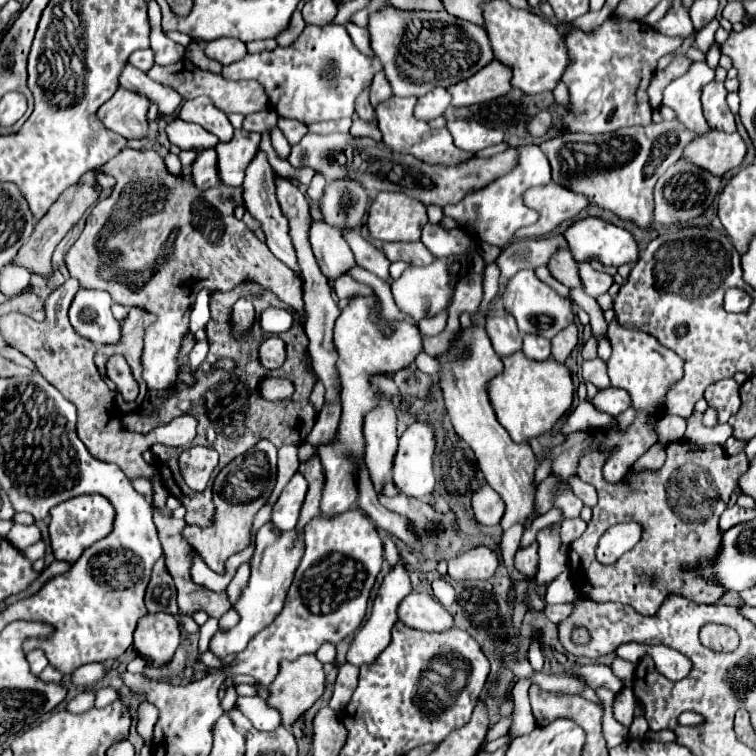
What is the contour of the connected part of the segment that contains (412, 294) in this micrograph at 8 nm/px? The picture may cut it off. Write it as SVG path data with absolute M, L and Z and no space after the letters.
M438 259L436 263L432 263L428 267L408 267L402 273L402 277L392 283L392 295L394 295L394 301L400 307L400 311L412 315L416 321L424 319L424 317L432 317L436 311L440 311L440 307L444 307L444 303L448 303L446 261Z

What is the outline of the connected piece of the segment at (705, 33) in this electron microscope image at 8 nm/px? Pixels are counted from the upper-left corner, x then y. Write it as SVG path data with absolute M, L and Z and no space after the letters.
M712 19L708 25L704 25L704 27L696 33L696 39L694 39L692 47L706 54L715 42L714 33L716 33L718 27L720 27L720 25L718 25L718 19Z

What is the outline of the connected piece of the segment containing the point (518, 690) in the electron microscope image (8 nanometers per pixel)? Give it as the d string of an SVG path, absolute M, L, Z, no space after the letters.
M524 677L514 685L512 697L514 697L514 715L512 715L512 725L508 729L508 735L512 739L530 733L536 723L534 723L534 715L530 711L530 701L528 701L528 687L532 685L532 677Z

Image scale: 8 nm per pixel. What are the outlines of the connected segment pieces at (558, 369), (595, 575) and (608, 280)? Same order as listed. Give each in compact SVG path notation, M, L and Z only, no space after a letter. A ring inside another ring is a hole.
M522 351L502 357L502 363L502 373L486 383L486 395L500 425L516 443L524 443L530 437L540 437L542 433L550 431L574 401L574 385L568 367L556 359L528 359Z
M674 441L666 447L666 463L662 465L662 469L652 471L652 473L646 471L646 473L634 475L628 485L622 483L622 481L616 483L616 485L604 483L604 479L600 475L602 465L604 465L604 455L600 455L600 451L588 453L578 465L578 477L596 487L598 505L592 511L592 519L588 523L588 529L582 533L580 539L576 539L570 545L570 551L568 551L568 557L578 557L580 569L582 569L588 585L592 587L588 597L592 601L624 603L624 605L634 607L640 615L648 615L648 617L658 613L660 605L666 599L666 595L670 595L670 593L688 597L696 603L716 603L720 599L720 595L726 593L726 589L718 583L704 579L702 571L700 571L700 563L704 559L712 561L712 559L718 557L718 551L720 551L720 545L722 545L722 535L724 535L720 525L718 525L718 519L724 513L724 509L730 501L730 495L738 487L740 477L748 471L746 455L728 457L722 447L694 447L690 441ZM622 521L640 523L644 527L642 541L632 551L622 555L618 563L600 565L594 557L596 539L600 539L604 529L608 529L616 523L622 523Z
M580 263L580 281L582 281L582 289L590 295L590 297L598 297L602 293L606 293L610 289L610 285L614 283L612 277L608 273L600 273L594 271L590 267L590 263Z

